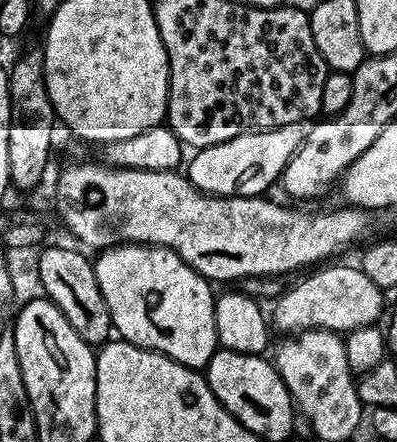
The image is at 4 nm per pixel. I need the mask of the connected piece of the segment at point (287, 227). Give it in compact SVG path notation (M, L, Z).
M103 161L70 164L56 179L56 207L60 210L61 221L77 239L75 242L85 243L80 244L85 248L107 249L119 247L121 243L147 243L153 247L168 247L209 281L245 281L260 276L284 277L287 271L323 264L331 260L328 259L331 255L336 255L339 251L346 250L351 243L358 242L371 229L373 215L371 210L351 205L340 205L337 211L312 212L271 203L268 197L207 195L198 190L179 170L126 169L113 167Z

